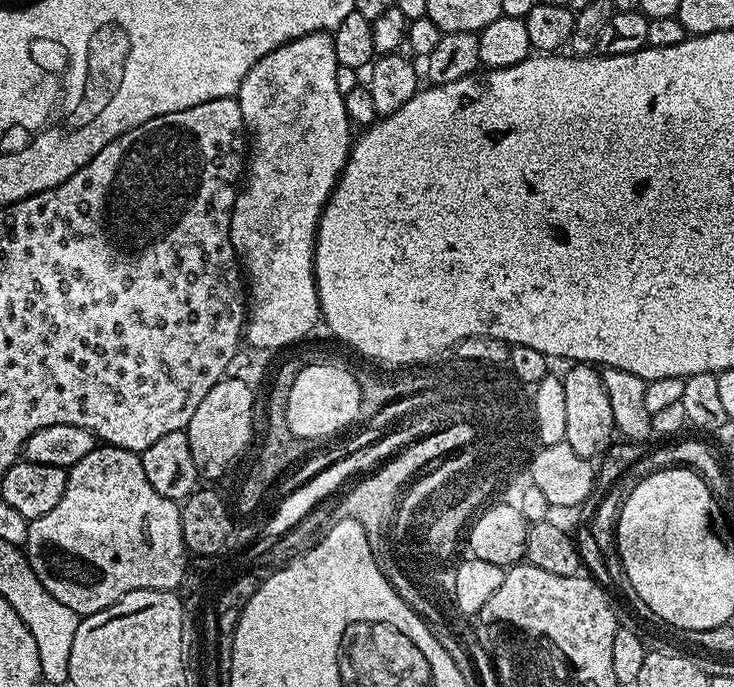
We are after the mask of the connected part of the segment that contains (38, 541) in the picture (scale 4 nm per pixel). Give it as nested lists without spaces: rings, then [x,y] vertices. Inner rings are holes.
[[[97,446],[82,458],[82,462],[67,469],[67,474],[66,490],[62,490],[58,506],[42,514],[42,518],[28,522],[22,551],[34,574],[38,574],[38,582],[42,582],[62,606],[70,606],[70,610],[82,618],[106,610],[106,606],[114,606],[118,598],[134,590],[149,588],[166,592],[179,589],[184,570],[190,564],[182,538],[180,504],[162,498],[162,494],[150,486],[139,455],[125,448]]]

